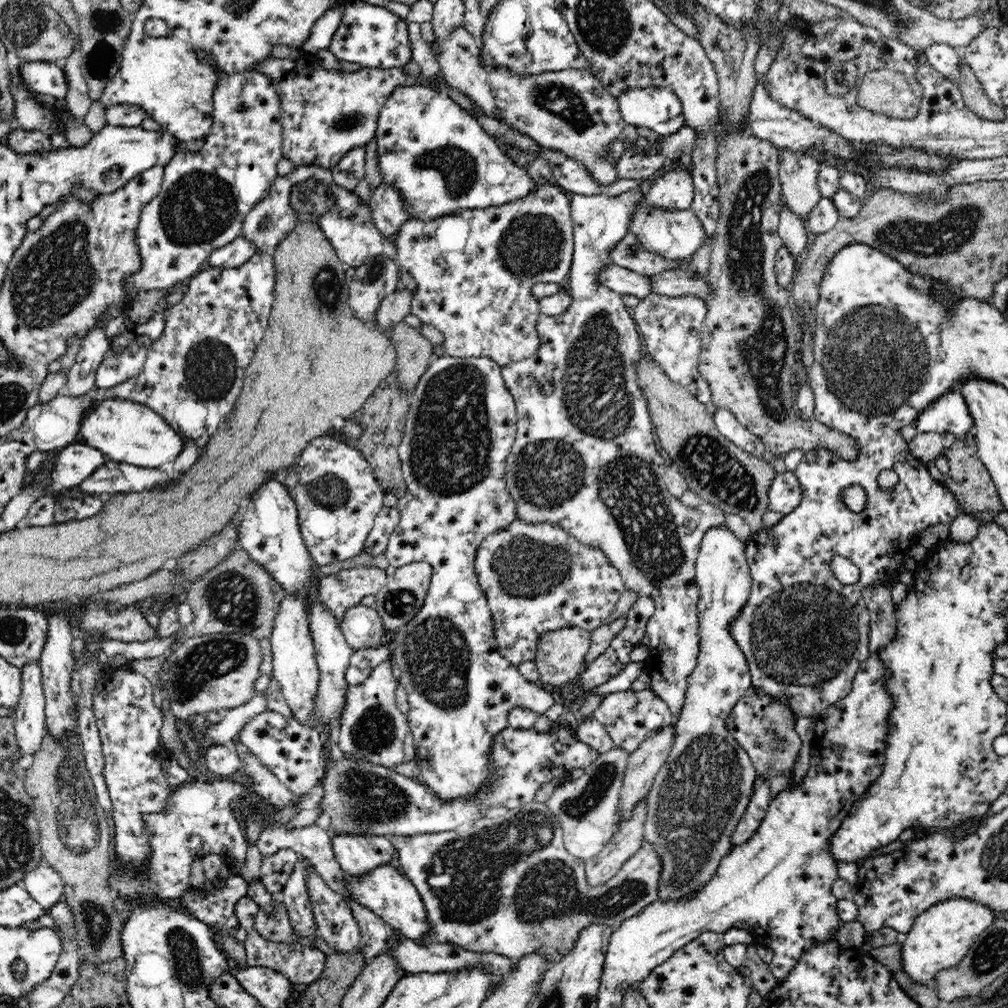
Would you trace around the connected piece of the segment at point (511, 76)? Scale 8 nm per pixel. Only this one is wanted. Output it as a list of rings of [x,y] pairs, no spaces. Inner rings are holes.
[[[464,26],[456,28],[440,42],[437,59],[445,84],[470,98],[484,114],[493,116],[518,132],[528,135],[539,146],[564,153],[582,164],[600,185],[612,184],[618,180],[616,163],[609,158],[609,144],[621,136],[626,122],[621,115],[618,99],[602,86],[596,76],[589,70],[573,68],[522,75],[508,67],[484,65],[480,59],[480,48],[480,42],[474,39]]]

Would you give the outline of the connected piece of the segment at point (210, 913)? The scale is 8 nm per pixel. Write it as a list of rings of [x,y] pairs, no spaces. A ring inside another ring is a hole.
[[[239,874],[230,876],[226,883],[212,881],[208,889],[196,889],[194,894],[184,892],[180,896],[178,912],[185,912],[204,922],[214,932],[234,934],[240,928],[236,919],[236,903],[248,897],[248,882]]]

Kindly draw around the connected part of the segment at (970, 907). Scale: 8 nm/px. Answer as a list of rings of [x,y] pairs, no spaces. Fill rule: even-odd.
[[[948,898],[926,910],[914,922],[902,940],[902,969],[914,983],[935,987],[935,977],[940,970],[946,970],[962,962],[975,938],[994,922],[994,914],[967,898]]]

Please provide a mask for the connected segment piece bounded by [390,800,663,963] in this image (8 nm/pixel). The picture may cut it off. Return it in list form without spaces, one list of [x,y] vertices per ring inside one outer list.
[[[532,801],[525,804],[524,807],[518,809],[505,810],[496,814],[486,816],[476,820],[476,822],[468,822],[458,826],[454,830],[446,832],[419,834],[416,836],[392,835],[392,845],[396,849],[397,867],[400,872],[408,878],[420,894],[423,900],[426,913],[428,914],[428,922],[430,922],[430,931],[418,942],[420,945],[452,943],[459,947],[465,948],[470,952],[492,952],[502,956],[507,956],[514,960],[519,959],[528,953],[542,953],[548,961],[556,963],[574,946],[574,941],[578,938],[579,932],[590,924],[606,924],[612,927],[612,930],[620,927],[620,924],[636,914],[640,914],[644,908],[648,908],[652,902],[658,900],[659,881],[663,870],[661,857],[656,853],[654,846],[651,846],[646,841],[642,841],[642,846],[624,865],[621,870],[606,884],[600,887],[590,887],[586,881],[585,862],[580,858],[575,858],[569,854],[564,847],[563,830],[560,826],[560,821],[556,819],[554,813],[550,812],[546,803]]]

